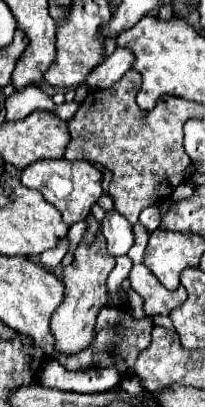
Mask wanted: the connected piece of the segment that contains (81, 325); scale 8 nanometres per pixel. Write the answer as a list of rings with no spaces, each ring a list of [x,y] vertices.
[[[88,215],[88,223],[90,223],[90,231],[86,239],[76,247],[72,265],[62,269],[60,281],[64,283],[64,301],[50,319],[50,331],[56,341],[56,353],[62,355],[76,355],[92,345],[96,317],[108,299],[106,279],[116,265],[116,261],[106,253],[106,239],[100,233],[100,223],[92,215]]]

